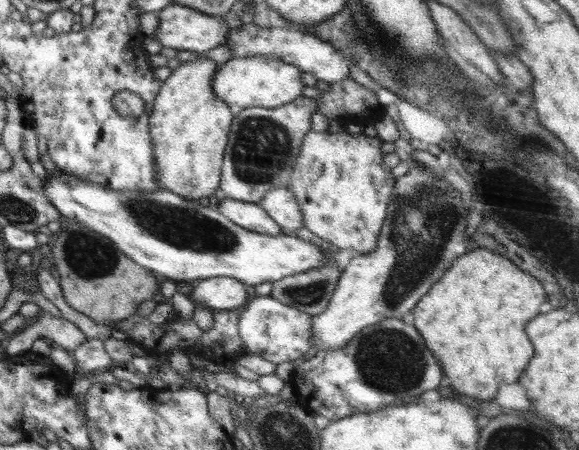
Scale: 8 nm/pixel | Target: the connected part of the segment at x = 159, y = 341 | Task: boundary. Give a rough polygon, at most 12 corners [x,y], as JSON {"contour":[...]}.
{"contour":[[240,309],[213,311],[210,330],[193,319],[154,325],[136,312],[113,321],[148,356],[172,350],[218,365],[248,355]]}

